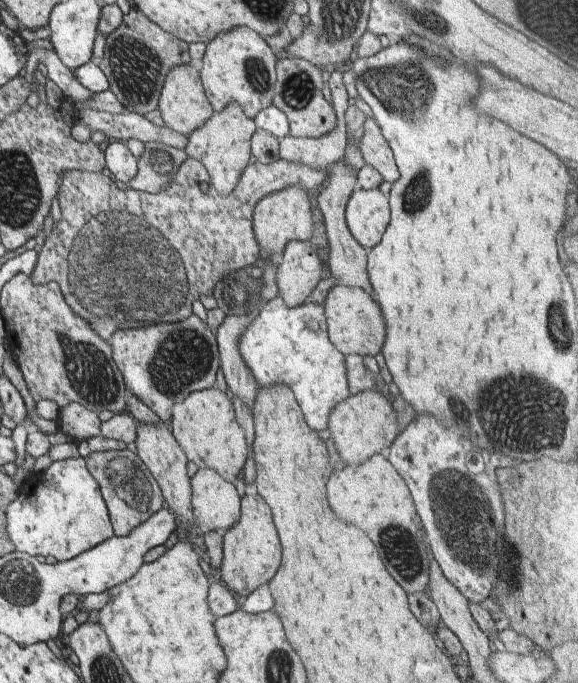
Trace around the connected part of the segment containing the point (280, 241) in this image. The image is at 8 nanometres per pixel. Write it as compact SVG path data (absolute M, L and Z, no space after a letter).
M288 186L260 199L253 212L253 228L261 256L282 256L290 241L312 238L312 206L308 190L302 186Z

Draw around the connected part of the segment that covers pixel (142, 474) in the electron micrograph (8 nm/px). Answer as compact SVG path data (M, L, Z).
M126 448L94 452L85 459L88 472L98 482L116 536L128 536L138 524L146 522L152 514L165 506L161 488L138 454Z

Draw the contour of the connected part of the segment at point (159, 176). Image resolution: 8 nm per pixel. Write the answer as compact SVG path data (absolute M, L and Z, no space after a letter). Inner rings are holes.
M157 142L144 143L144 151L137 159L138 176L130 184L126 183L127 188L138 188L142 191L142 178L145 182L145 190L158 192L164 186L168 186L180 165L187 158L186 151L179 150L170 145Z

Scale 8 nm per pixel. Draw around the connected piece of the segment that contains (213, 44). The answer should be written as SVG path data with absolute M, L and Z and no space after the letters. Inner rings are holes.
M238 26L238 28L232 28L230 32L222 32L216 38L207 42L206 50L198 64L198 69L206 98L212 104L213 110L220 112L220 110L226 108L228 102L238 102L240 108L244 110L244 114L253 119L260 110L272 105L277 79L275 65L278 58L279 55L273 52L264 37L254 32L252 28L246 28L246 26Z

